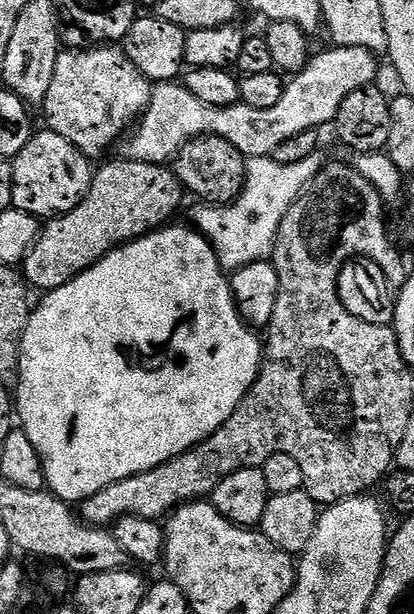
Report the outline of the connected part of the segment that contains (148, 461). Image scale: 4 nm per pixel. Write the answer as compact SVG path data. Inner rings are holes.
M163 226L156 232L123 244L121 248L108 253L100 262L69 280L64 286L54 292L45 293L41 297L42 301L39 304L37 301L36 307L31 311L19 354L16 416L17 419L18 416L22 419L21 431L28 434L32 446L36 446L36 454L40 454L40 462L46 475L46 488L64 501L87 500L92 494L124 478L144 474L204 442L213 432L220 430L224 422L228 422L236 406L240 406L240 402L256 382L258 367L262 365L264 344L259 333L244 323L238 313L232 298L230 281L222 263L216 258L214 247L193 227L174 227Z

